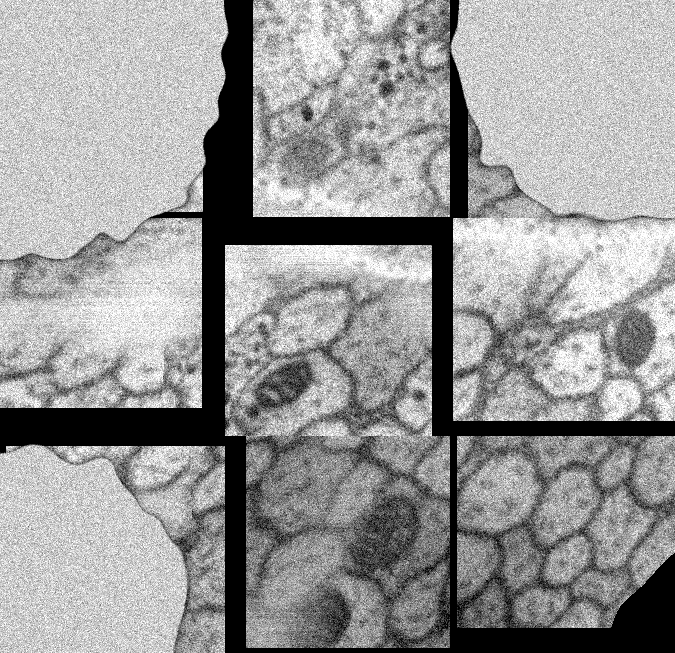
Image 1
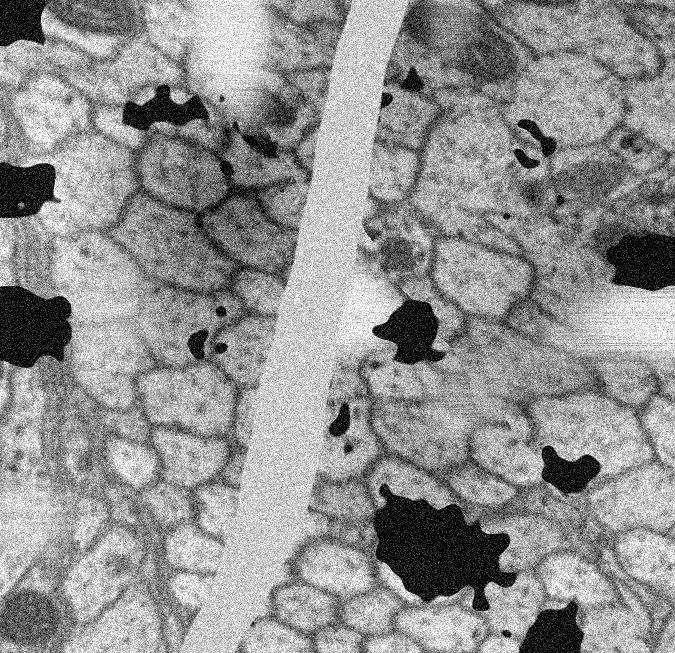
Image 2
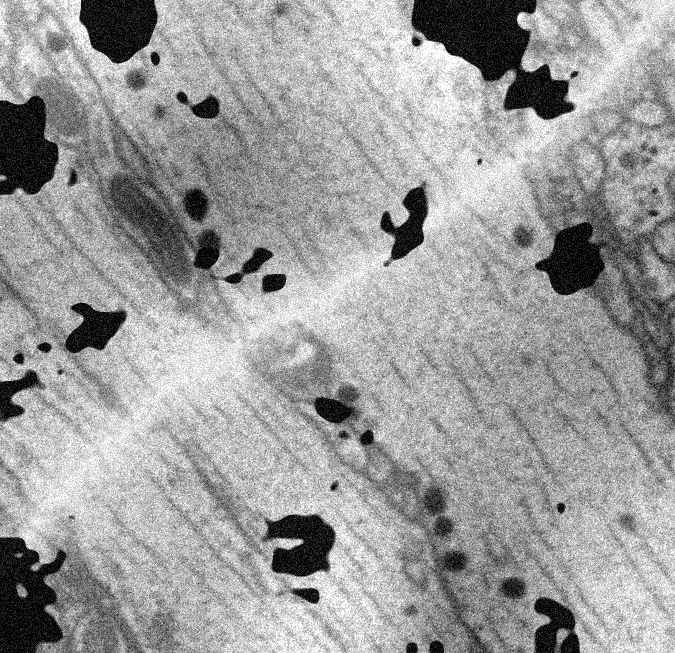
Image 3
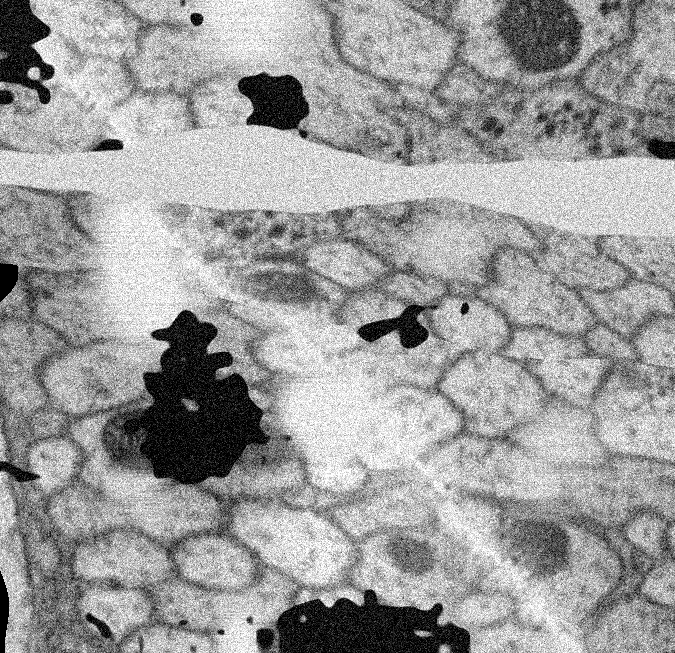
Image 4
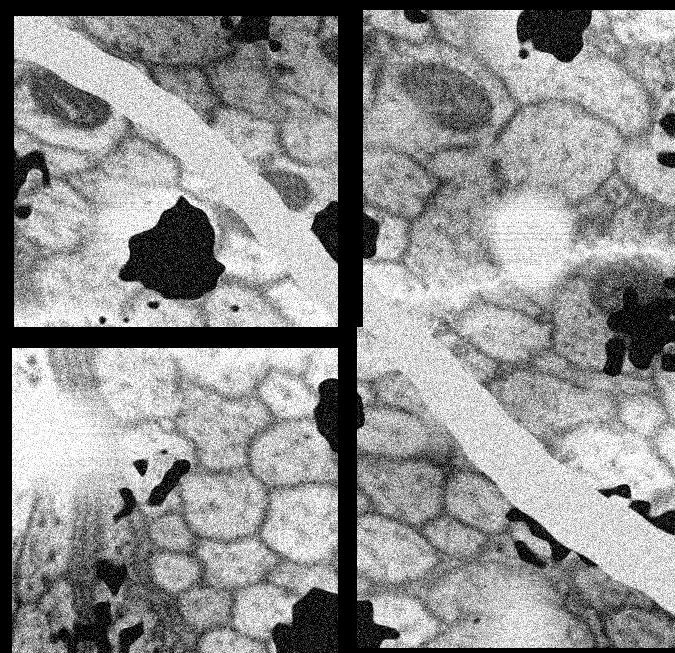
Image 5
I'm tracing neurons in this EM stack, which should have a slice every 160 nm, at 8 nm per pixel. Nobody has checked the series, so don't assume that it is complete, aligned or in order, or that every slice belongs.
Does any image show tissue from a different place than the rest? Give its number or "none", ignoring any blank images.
3

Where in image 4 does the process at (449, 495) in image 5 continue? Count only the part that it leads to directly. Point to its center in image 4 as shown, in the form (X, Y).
(415, 421)

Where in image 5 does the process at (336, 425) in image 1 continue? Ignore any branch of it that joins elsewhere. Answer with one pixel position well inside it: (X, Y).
(379, 431)

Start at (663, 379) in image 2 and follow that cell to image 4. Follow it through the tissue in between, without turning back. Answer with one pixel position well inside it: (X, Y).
(530, 296)

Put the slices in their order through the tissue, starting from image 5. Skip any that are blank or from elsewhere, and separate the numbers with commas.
5, 2, 1, 4

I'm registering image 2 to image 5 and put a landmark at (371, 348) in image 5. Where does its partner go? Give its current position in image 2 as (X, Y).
(401, 275)

